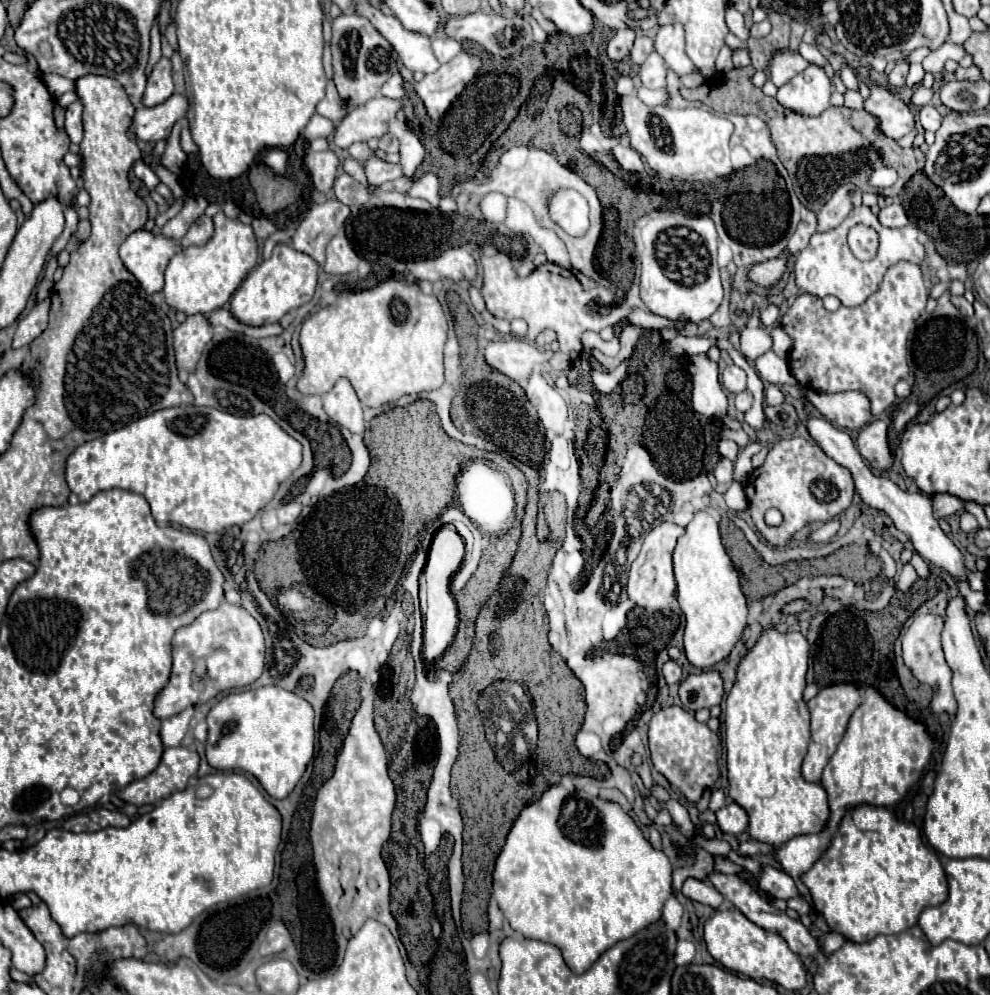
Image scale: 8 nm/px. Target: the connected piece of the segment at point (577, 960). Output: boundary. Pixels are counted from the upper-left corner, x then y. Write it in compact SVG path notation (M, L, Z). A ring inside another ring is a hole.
M563 783L551 785L541 795L539 801L527 805L519 813L519 817L515 819L515 823L513 823L513 827L505 839L505 845L499 851L499 857L495 861L495 871L493 871L493 897L499 903L499 909L503 911L507 921L511 923L513 931L519 931L527 939L537 939L537 941L557 945L563 951L563 959L567 961L567 965L573 973L585 973L583 969L589 969L599 959L601 953L605 953L611 945L615 945L615 941L631 937L631 933L637 933L639 929L643 929L643 925L651 925L651 921L659 921L661 911L663 911L663 903L667 901L669 895L671 895L671 863L661 849L655 849L643 837L641 829L635 825L635 821L629 817L629 813L625 813L621 809L621 805L615 801L591 797L587 791L569 789Z

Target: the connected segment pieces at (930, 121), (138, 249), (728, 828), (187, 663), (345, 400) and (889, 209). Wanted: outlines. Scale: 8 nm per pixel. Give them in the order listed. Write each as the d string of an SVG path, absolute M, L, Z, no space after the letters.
M925 105L925 107L921 109L919 121L921 121L921 125L923 125L925 131L935 133L935 131L941 127L941 119L943 119L943 117L939 115L939 111L937 111L933 105Z
M139 229L123 241L121 259L147 293L159 293L163 289L163 271L177 251L175 241Z
M729 803L725 807L721 807L719 811L715 811L715 817L717 817L717 825L723 833L729 833L729 835L737 835L737 833L743 833L747 829L747 813L741 805L737 803Z
M223 601L215 611L205 611L191 625L181 627L175 633L172 641L172 660L171 679L155 701L155 715L159 719L169 719L181 713L183 709L187 709L189 705L205 703L223 691L231 691L235 687L245 687L255 683L261 677L265 665L263 631L259 623L241 605L231 605Z
M341 377L331 391L323 395L323 409L331 417L331 421L339 427L347 427L351 433L363 433L365 421L363 421L363 405L359 397L355 395L355 389L351 383Z
M895 201L879 211L879 221L885 227L905 227L909 223L909 217L907 217L903 205L899 201Z

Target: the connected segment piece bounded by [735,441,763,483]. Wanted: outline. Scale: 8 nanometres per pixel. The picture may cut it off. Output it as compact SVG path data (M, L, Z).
M753 441L753 443L749 443L745 449L741 449L741 453L739 453L737 461L735 461L735 481L743 483L743 481L747 479L747 475L753 471L751 457L753 457L755 453L759 453L761 447L763 447L761 441Z

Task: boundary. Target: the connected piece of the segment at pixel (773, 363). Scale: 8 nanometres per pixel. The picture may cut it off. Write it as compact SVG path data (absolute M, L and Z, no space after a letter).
M767 351L765 355L761 355L755 361L755 367L761 375L761 379L773 383L773 385L797 385L791 369L789 369L789 361L777 357L773 351Z

